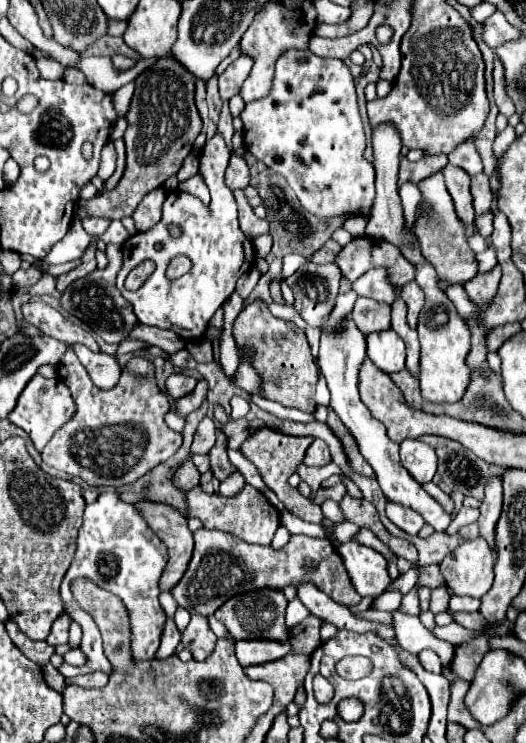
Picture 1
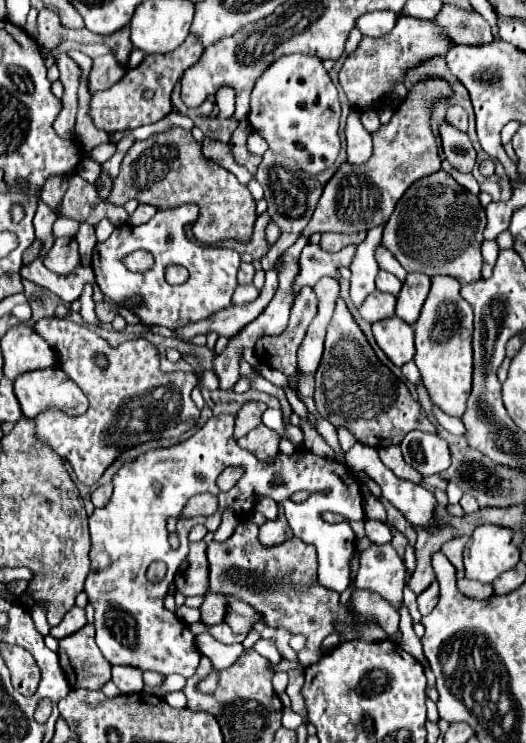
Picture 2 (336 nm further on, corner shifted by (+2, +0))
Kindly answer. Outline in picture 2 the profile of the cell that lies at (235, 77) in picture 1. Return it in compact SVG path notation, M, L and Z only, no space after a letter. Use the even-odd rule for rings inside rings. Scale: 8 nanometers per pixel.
M223 85L215 93L215 103L219 107L219 117L231 117L235 111L235 91L229 85Z

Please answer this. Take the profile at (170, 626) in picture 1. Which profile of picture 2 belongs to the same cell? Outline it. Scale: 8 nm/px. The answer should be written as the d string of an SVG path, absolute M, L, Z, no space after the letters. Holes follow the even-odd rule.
M115 665L113 667L113 683L119 687L121 693L143 691L143 671L131 665Z

